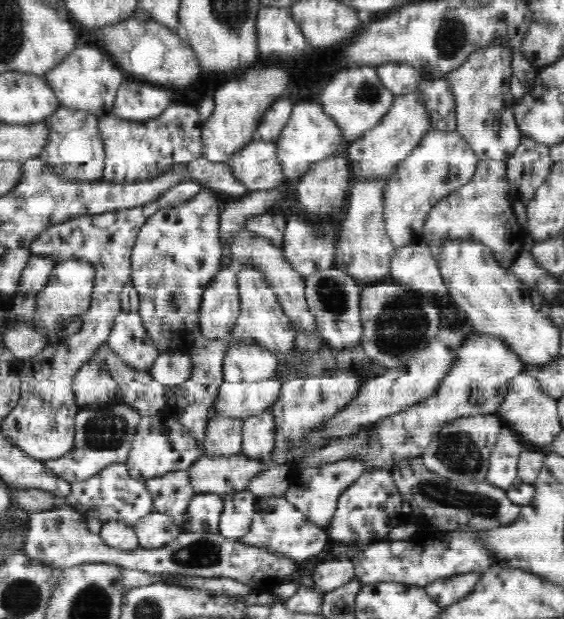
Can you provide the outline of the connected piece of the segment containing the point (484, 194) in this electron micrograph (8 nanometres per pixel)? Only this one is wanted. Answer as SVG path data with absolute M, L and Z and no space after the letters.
M478 160L473 178L432 206L423 233L421 240L437 249L457 241L481 242L492 251L496 262L509 270L531 241L527 230L519 227L512 200L508 196L506 161Z

